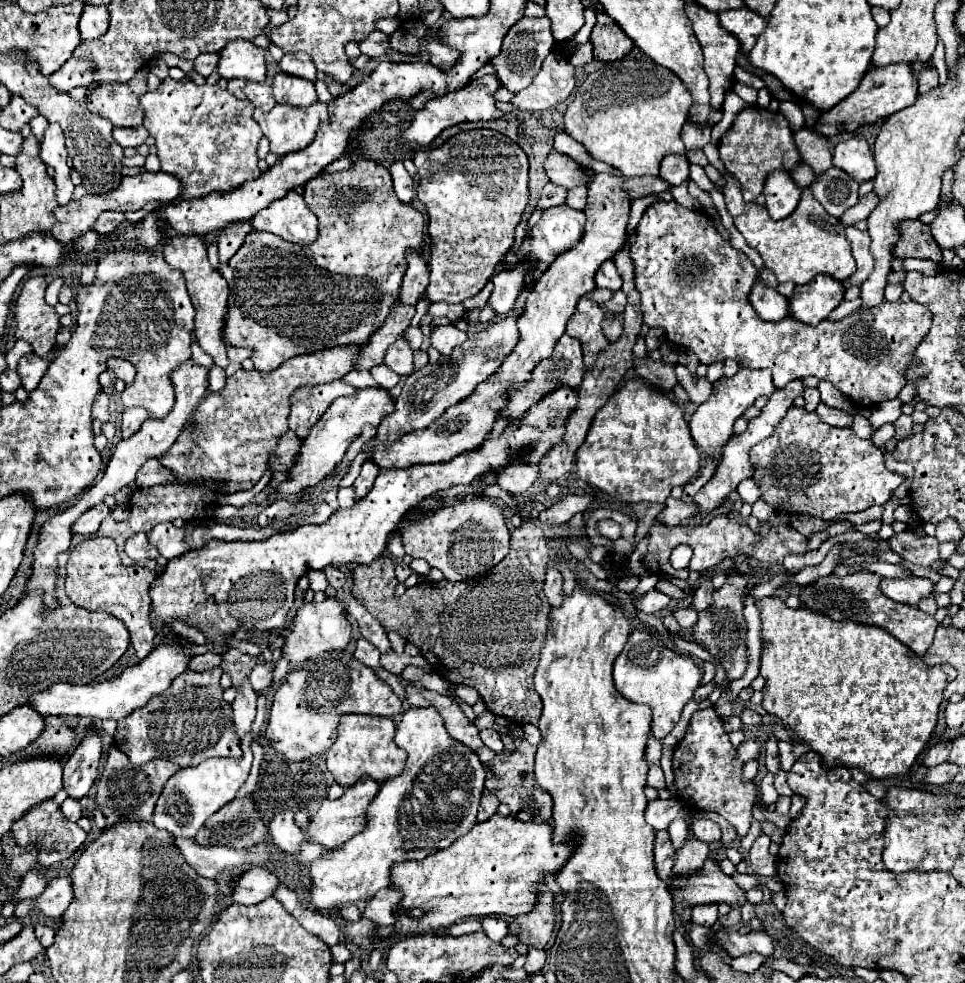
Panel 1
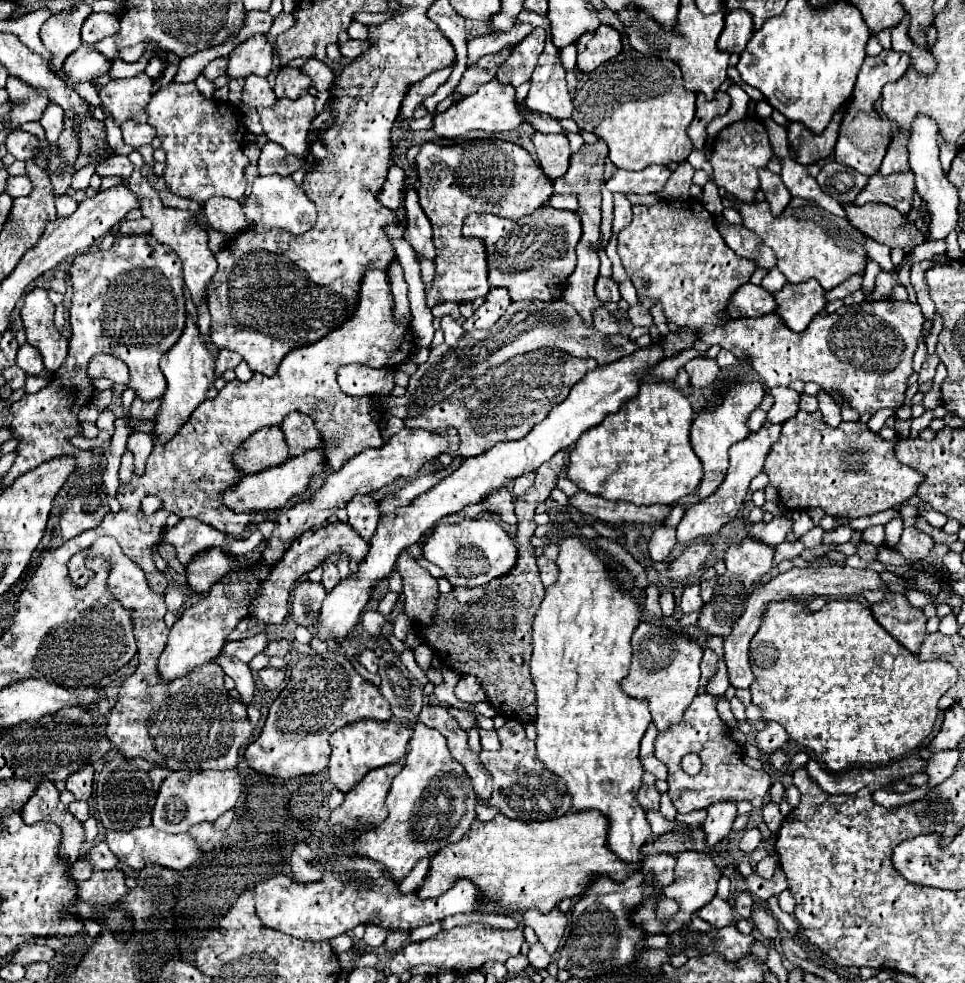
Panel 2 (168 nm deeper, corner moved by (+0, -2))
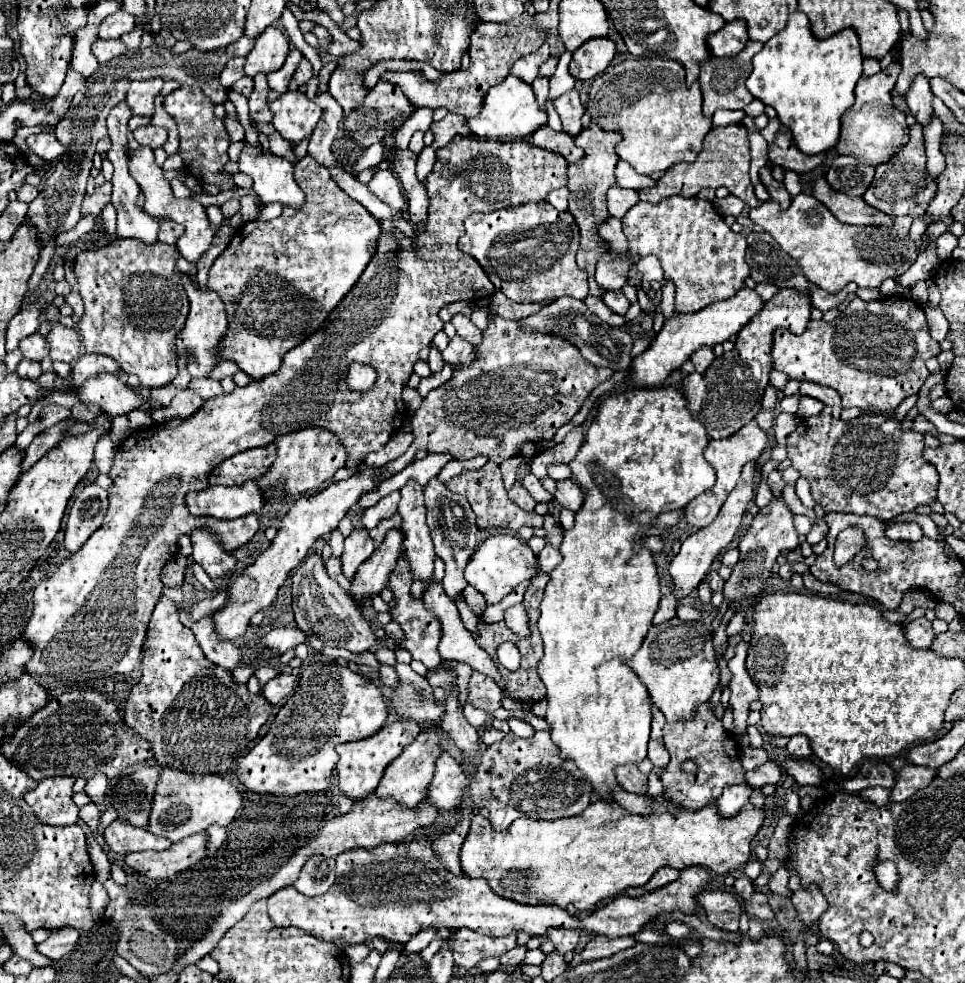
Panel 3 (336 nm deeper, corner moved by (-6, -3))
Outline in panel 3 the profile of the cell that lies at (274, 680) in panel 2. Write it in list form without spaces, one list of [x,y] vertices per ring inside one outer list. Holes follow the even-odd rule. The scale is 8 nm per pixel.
[[[277,675],[275,679],[271,679],[265,689],[263,689],[263,695],[269,703],[279,703],[283,697],[287,697],[291,691],[293,691],[293,683],[295,683],[295,677],[293,675]]]

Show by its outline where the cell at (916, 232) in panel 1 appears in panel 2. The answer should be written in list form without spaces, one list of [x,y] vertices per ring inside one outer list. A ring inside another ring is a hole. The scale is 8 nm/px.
[[[841,204],[847,212],[847,220],[865,232],[865,236],[889,246],[889,248],[903,248],[909,252],[917,244],[925,240],[925,236],[917,230],[917,226],[909,224],[905,216],[901,216],[895,208],[885,204]]]

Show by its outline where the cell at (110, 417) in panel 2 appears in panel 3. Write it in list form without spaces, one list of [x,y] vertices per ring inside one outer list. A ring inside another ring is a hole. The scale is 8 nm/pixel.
[[[135,409],[131,413],[127,413],[127,419],[129,419],[129,427],[133,431],[139,431],[139,429],[149,429],[153,425],[153,419],[149,413],[141,411],[141,409]]]

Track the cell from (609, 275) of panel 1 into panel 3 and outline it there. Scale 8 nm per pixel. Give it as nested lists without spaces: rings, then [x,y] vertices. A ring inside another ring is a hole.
[[[617,289],[617,291],[607,291],[605,295],[603,295],[603,303],[611,309],[611,311],[615,311],[615,313],[619,313],[619,315],[625,315],[625,311],[629,309],[629,301],[627,301],[627,297],[623,295],[623,291],[621,289]]]

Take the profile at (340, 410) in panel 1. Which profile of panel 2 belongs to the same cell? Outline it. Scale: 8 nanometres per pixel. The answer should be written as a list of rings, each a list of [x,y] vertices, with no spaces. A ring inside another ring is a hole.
[[[309,450],[303,456],[289,458],[281,466],[269,468],[269,470],[259,472],[259,474],[243,476],[241,482],[237,484],[237,488],[229,488],[229,492],[225,492],[223,504],[229,506],[233,512],[255,512],[255,510],[277,510],[277,508],[283,508],[285,500],[305,492],[305,488],[309,486],[311,476],[319,474],[323,470],[325,470],[325,466],[323,466],[323,460],[321,460],[321,452]]]

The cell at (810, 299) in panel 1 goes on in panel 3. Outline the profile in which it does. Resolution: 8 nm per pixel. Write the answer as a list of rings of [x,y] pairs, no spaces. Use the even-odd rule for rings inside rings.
[[[779,289],[779,293],[775,293],[761,309],[759,315],[753,317],[753,321],[749,321],[741,333],[737,335],[737,341],[735,341],[735,349],[731,353],[725,353],[721,359],[717,357],[713,361],[713,365],[709,365],[709,369],[701,375],[701,373],[691,373],[683,379],[683,393],[685,393],[685,399],[689,401],[689,407],[691,411],[703,421],[705,429],[707,429],[707,435],[711,439],[719,439],[719,437],[729,437],[731,433],[735,433],[739,427],[743,427],[747,421],[755,419],[755,415],[759,413],[761,405],[759,401],[763,399],[763,391],[765,387],[769,385],[769,373],[771,373],[771,333],[779,327],[795,333],[795,335],[801,335],[805,329],[807,329],[807,323],[809,323],[809,317],[811,317],[811,299],[809,299],[809,293],[805,291],[797,291],[797,289]]]

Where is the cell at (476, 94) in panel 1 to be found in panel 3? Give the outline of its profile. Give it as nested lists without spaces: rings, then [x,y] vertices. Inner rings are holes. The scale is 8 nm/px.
[[[507,75],[503,83],[491,87],[485,97],[479,113],[471,119],[467,119],[467,127],[477,137],[495,137],[495,139],[525,139],[529,137],[537,127],[547,123],[547,115],[539,109],[537,99],[533,95],[531,85],[519,81],[513,75]]]

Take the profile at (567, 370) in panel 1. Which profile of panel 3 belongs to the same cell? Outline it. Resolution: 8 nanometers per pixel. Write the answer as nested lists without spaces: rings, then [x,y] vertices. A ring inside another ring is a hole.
[[[495,317],[493,321],[489,321],[489,327],[483,331],[483,341],[475,347],[475,351],[479,359],[471,367],[457,369],[445,385],[433,389],[423,399],[421,407],[413,411],[413,415],[409,417],[409,425],[415,439],[399,459],[391,461],[391,465],[385,465],[379,471],[379,481],[407,467],[419,449],[427,449],[429,453],[449,453],[457,461],[485,455],[489,461],[503,463],[505,459],[519,453],[523,441],[551,439],[559,427],[575,417],[589,393],[613,375],[611,369],[599,369],[587,363],[581,357],[579,349],[565,339],[521,331],[515,321],[507,321],[503,317]]]

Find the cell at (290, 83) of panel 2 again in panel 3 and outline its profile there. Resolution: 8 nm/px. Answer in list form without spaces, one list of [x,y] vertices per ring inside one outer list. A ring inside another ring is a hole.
[[[303,57],[303,61],[299,63],[299,67],[297,67],[297,71],[295,71],[295,75],[293,75],[291,83],[289,83],[289,89],[291,89],[291,91],[301,89],[311,77],[313,77],[313,67],[311,67],[311,63]]]

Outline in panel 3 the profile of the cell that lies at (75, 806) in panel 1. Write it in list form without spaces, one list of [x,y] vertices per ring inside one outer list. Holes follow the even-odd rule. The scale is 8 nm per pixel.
[[[89,803],[89,805],[85,805],[85,807],[81,807],[81,813],[79,813],[79,817],[95,831],[97,829],[97,825],[99,825],[99,817],[101,817],[101,813],[99,813],[99,809],[97,809],[97,805],[93,805],[93,803]]]

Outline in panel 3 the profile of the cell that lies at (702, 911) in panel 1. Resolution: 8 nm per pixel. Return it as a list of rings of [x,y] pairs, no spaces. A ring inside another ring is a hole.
[[[715,889],[705,891],[699,897],[701,907],[707,913],[707,919],[723,931],[739,931],[739,917],[741,917],[741,903],[731,891]]]

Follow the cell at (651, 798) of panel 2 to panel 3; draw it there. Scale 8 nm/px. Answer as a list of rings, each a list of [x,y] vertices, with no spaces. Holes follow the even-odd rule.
[[[621,765],[615,775],[619,785],[629,793],[647,793],[647,775],[635,769],[637,765]]]

